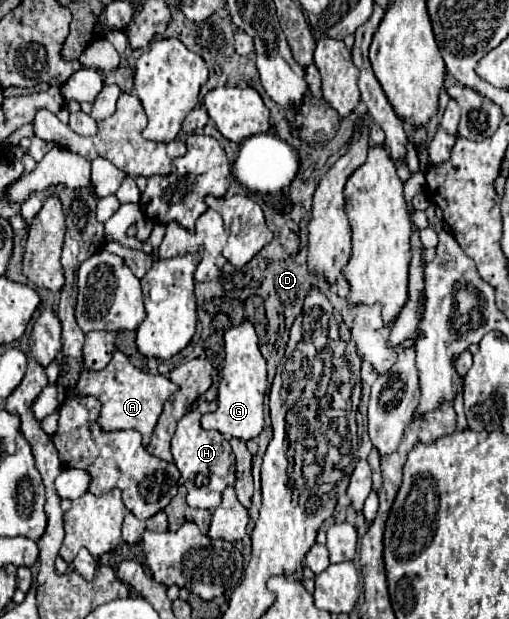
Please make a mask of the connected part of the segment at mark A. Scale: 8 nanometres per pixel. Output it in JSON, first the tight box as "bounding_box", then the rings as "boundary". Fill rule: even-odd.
{"bounding_box":[78,351,176,445],"boundary":[[[114,351],[112,361],[102,371],[82,371],[78,385],[78,395],[94,395],[102,403],[102,411],[98,417],[98,425],[104,431],[118,431],[118,429],[136,429],[142,433],[144,445],[150,443],[150,435],[154,425],[162,413],[164,403],[176,391],[176,385],[164,375],[150,375],[134,367],[128,357],[120,351]]]}

